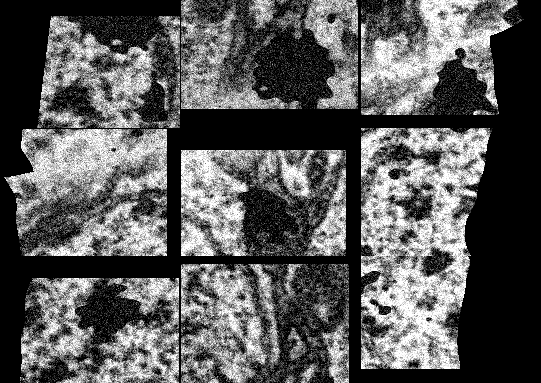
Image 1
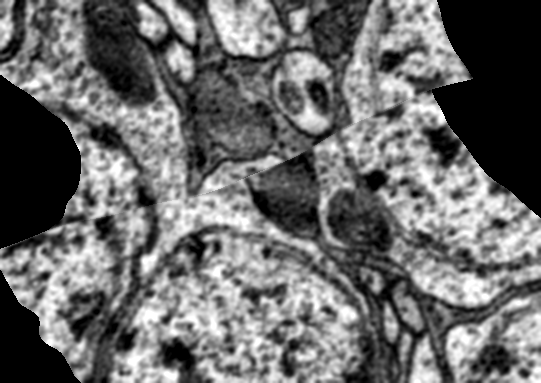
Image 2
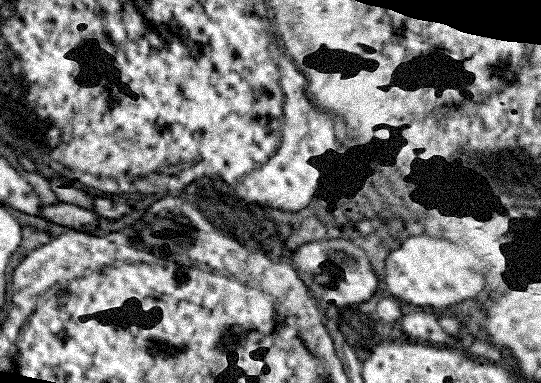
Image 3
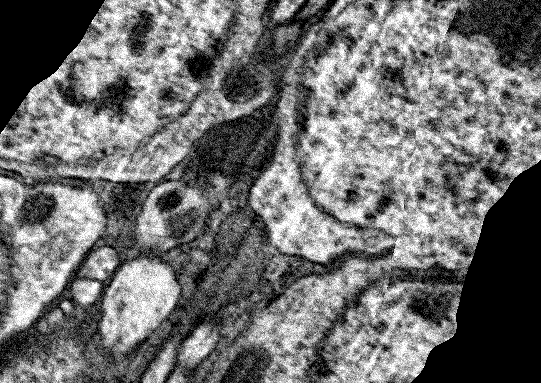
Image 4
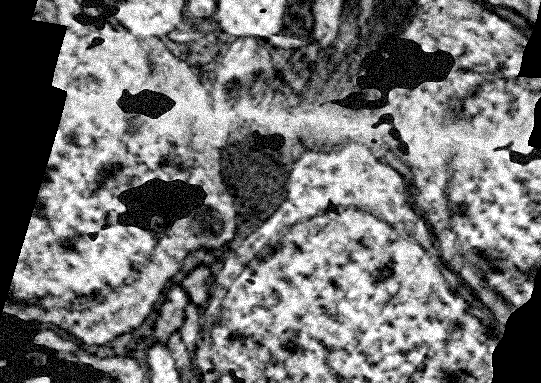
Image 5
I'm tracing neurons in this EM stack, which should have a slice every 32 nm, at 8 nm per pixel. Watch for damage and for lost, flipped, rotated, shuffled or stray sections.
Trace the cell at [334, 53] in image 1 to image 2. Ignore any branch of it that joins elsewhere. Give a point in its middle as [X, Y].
[244, 20]

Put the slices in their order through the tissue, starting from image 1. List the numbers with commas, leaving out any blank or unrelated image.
1, 2, 3, 4, 5

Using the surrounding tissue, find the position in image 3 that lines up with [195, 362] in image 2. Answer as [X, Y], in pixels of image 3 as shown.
[183, 49]

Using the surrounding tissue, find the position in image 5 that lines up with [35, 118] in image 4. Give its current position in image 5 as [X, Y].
[84, 40]

